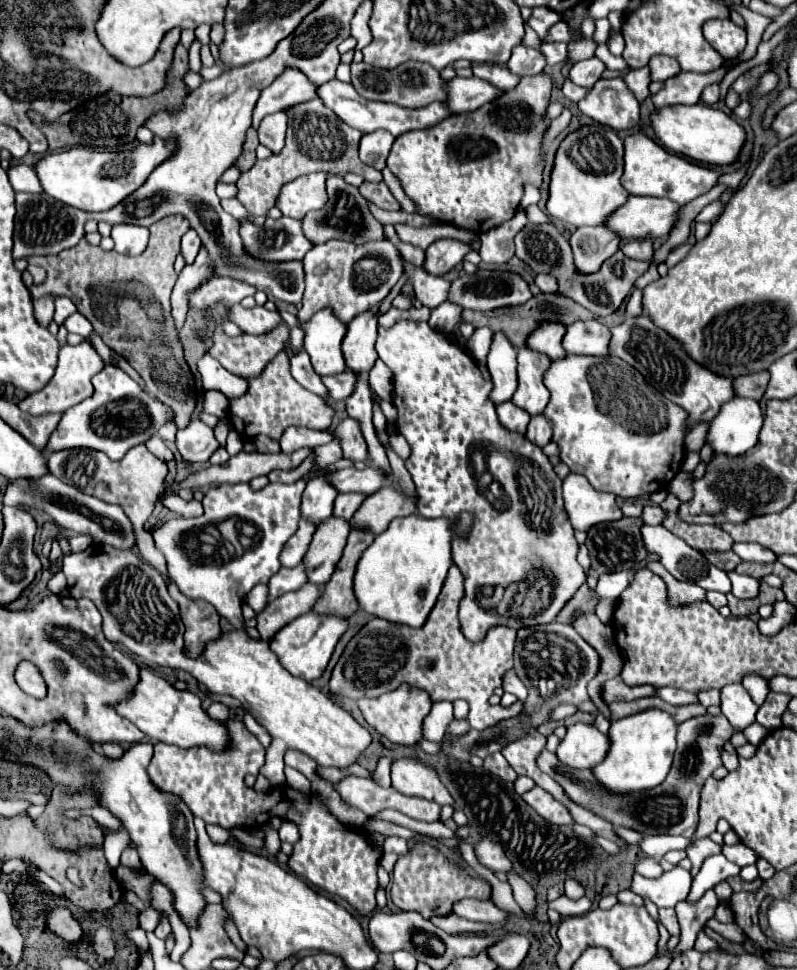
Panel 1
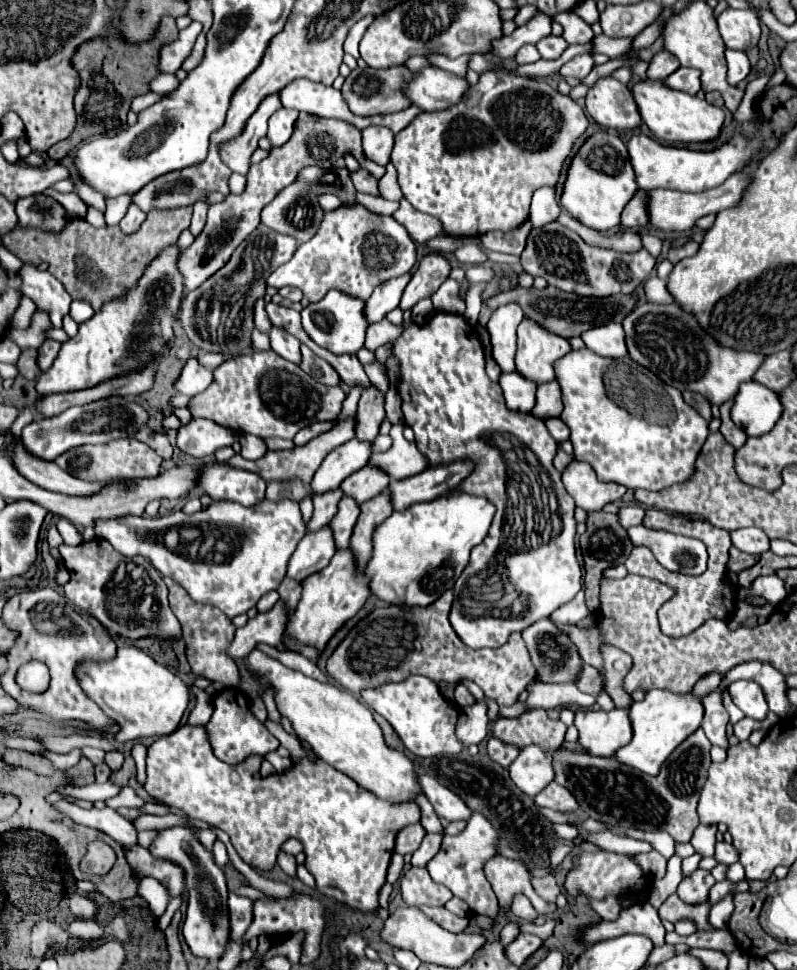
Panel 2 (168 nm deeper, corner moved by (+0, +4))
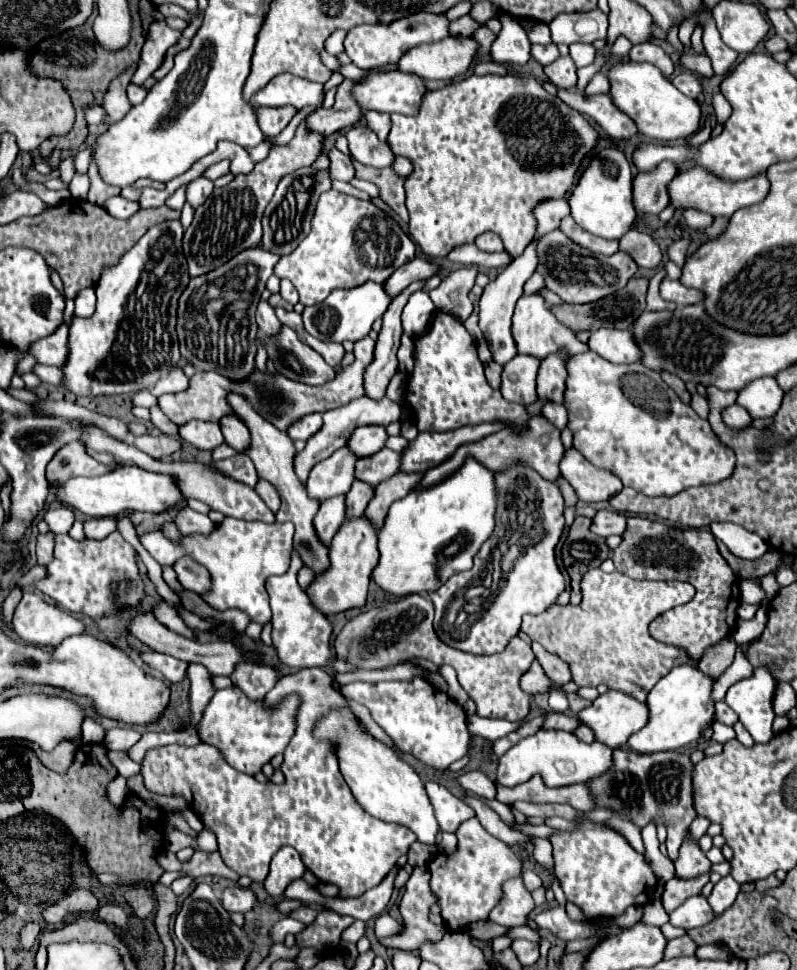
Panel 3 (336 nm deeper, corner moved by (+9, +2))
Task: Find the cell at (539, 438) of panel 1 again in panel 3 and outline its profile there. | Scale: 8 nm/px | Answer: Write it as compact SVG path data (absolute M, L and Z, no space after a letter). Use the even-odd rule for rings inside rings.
M553 352L541 362L537 376L537 394L539 398L549 398L551 402L561 402L567 380L567 360L571 356L567 352Z

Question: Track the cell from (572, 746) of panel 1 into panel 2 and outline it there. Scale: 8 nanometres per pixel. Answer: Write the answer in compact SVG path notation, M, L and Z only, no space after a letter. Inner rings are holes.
M582 710L576 712L574 726L578 728L578 744L582 744L582 750L590 756L610 758L610 754L626 746L632 738L628 710Z

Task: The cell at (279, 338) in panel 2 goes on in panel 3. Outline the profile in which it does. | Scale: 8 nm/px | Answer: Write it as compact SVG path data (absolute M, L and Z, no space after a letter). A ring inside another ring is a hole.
M261 300L257 306L257 324L263 334L277 334L281 328L281 322L275 316L275 308L267 300Z

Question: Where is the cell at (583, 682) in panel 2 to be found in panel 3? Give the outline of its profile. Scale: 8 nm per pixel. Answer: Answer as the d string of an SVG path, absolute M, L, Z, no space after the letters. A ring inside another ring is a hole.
M533 642L531 646L533 646L533 652L535 652L535 656L537 656L537 662L541 664L541 668L543 668L543 672L547 674L549 680L553 680L553 682L557 682L557 684L567 684L567 682L571 682L569 666L567 666L561 658L553 656L551 652L547 652L547 650L545 650L541 644L537 644L537 642Z

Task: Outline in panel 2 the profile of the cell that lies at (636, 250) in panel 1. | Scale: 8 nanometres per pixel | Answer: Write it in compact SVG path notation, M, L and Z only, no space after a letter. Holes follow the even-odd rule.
M566 210L558 216L558 222L570 230L574 230L582 240L586 240L590 246L600 246L600 248L612 248L618 252L638 252L642 248L642 238L634 230L624 230L624 232L596 232L586 228L582 222L572 218Z

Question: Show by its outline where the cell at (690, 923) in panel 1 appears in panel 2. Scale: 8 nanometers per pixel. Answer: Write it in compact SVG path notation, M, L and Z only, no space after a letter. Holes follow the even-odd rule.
M696 870L688 878L684 878L676 890L678 898L686 904L702 904L708 900L708 892L714 886L714 878L708 870Z

